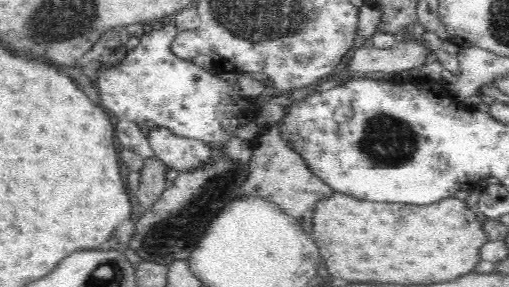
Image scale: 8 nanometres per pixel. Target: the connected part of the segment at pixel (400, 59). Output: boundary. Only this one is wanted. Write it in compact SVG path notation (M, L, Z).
M423 40L397 42L395 46L388 49L362 46L353 50L348 70L356 75L372 74L374 78L385 77L424 65L429 54L430 48Z

